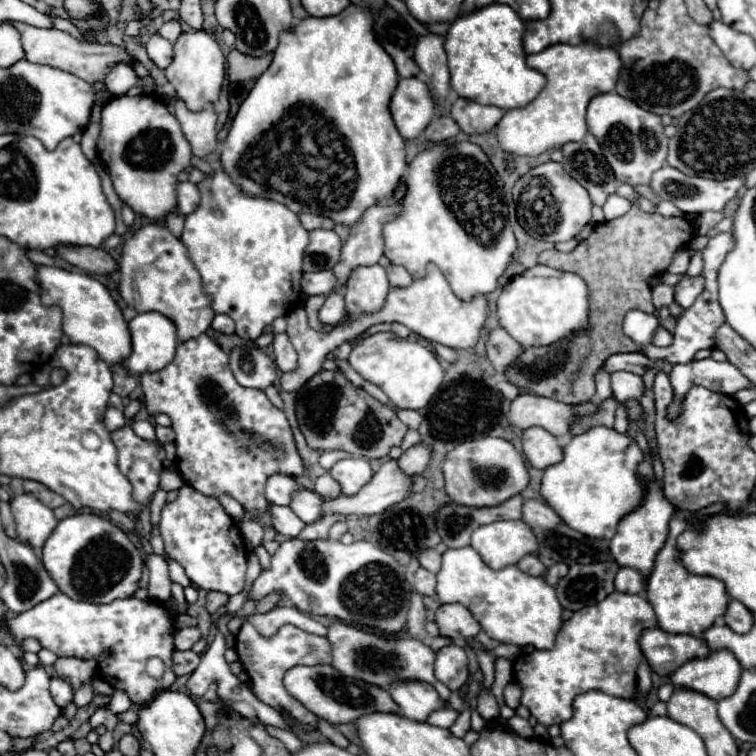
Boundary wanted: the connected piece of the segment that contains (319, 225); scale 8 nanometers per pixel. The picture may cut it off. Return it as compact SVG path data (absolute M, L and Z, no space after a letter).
M299 213L299 219L307 231L333 229L335 227L335 223L329 217L321 217L321 215L313 215L313 213Z

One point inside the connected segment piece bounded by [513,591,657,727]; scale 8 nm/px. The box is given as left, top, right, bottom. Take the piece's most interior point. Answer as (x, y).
(598, 648)

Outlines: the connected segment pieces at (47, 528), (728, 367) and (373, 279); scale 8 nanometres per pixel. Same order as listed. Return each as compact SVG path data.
M29 493L11 499L11 513L17 523L19 541L31 547L43 547L59 523L53 511Z
M703 359L703 361L689 361L685 365L677 363L669 371L669 381L675 393L675 399L667 407L667 417L675 419L681 411L681 401L689 393L691 385L701 385L707 387L709 391L723 393L723 395L735 395L739 389L753 387L741 371L731 365L729 361L719 363L713 359Z
M363 265L351 271L345 285L345 309L349 315L359 315L363 311L377 311L385 305L389 291L387 273L381 265Z

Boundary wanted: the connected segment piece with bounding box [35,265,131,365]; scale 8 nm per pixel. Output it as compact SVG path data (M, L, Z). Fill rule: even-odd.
M37 265L37 283L41 285L41 303L51 307L57 305L63 313L63 333L71 343L93 347L99 357L107 363L121 363L131 353L131 337L127 323L121 315L119 305L111 299L107 289L85 273L73 273L61 267Z

